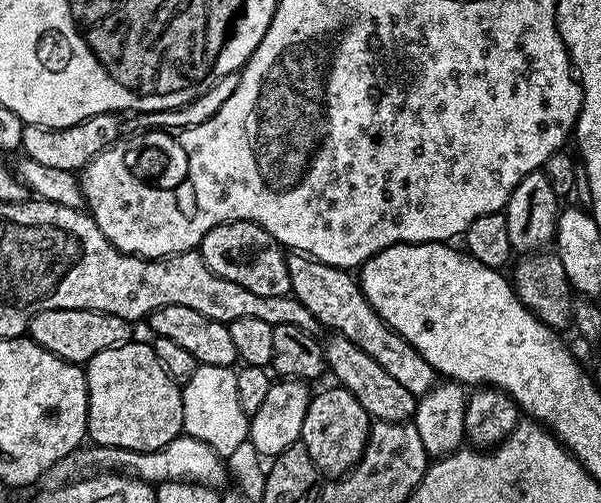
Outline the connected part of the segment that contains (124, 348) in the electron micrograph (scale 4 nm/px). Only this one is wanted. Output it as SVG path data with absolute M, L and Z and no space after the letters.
M130 341L103 349L103 353L89 359L84 372L89 386L87 435L96 446L158 451L182 434L181 387L167 377L148 342Z

